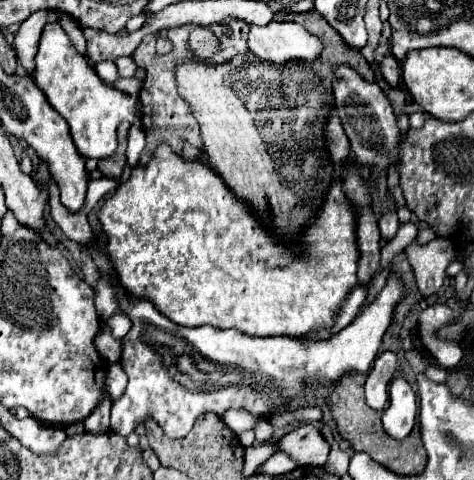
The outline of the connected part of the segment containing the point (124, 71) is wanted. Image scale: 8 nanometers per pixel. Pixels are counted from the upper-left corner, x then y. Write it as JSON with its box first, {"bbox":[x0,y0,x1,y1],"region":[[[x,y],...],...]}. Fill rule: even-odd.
{"bbox":[114,57,136,77],"region":[[[118,57],[114,63],[118,67],[120,77],[132,77],[136,73],[136,63],[130,57]]]}

